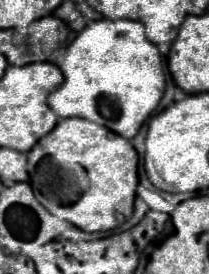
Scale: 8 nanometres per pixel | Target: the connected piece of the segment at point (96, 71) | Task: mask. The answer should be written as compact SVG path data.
M101 18L89 22L69 44L59 68L65 76L65 82L49 94L49 106L55 110L55 114L59 118L77 116L95 124L103 124L129 140L137 134L139 126L151 116L165 92L165 70L161 62L161 52L153 42L147 40L145 26L139 20Z

